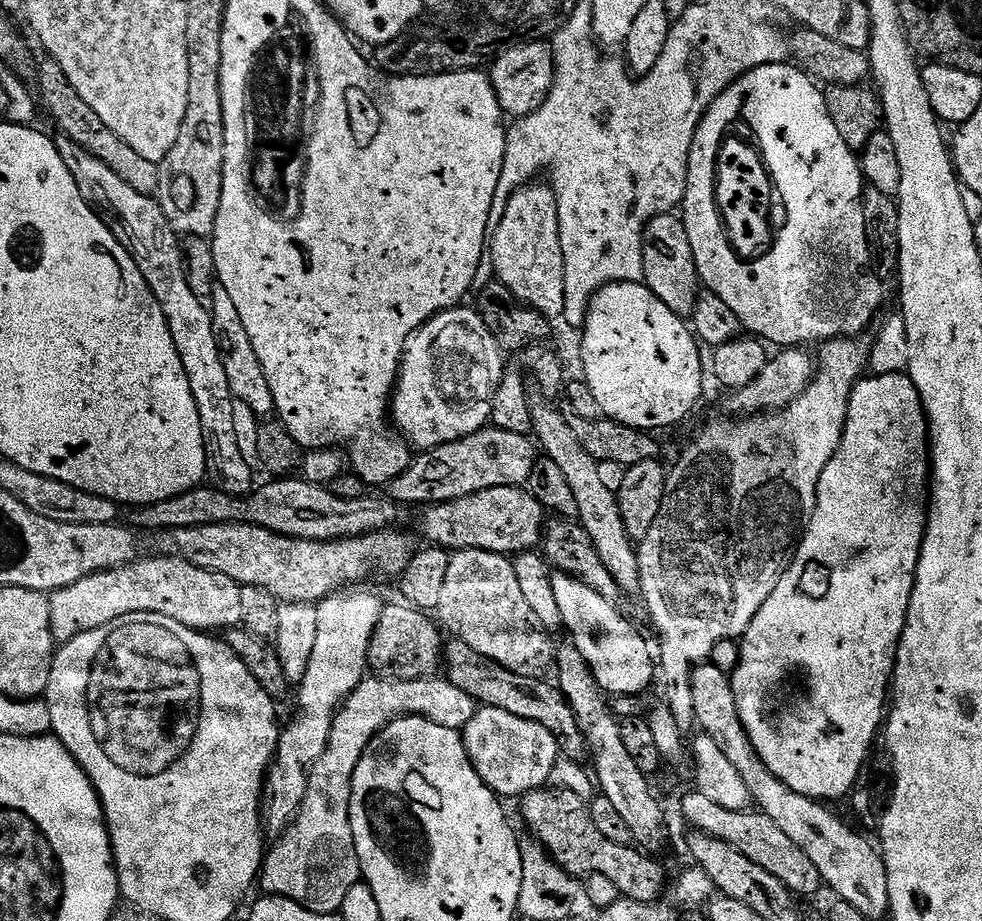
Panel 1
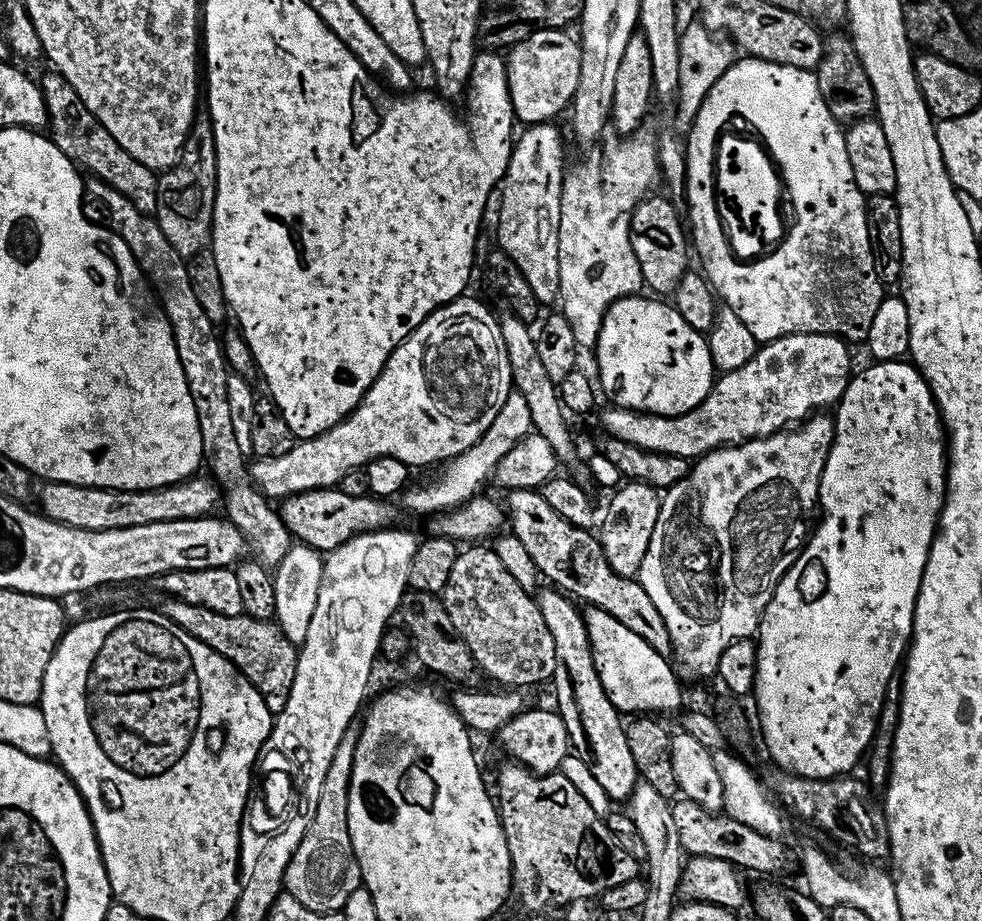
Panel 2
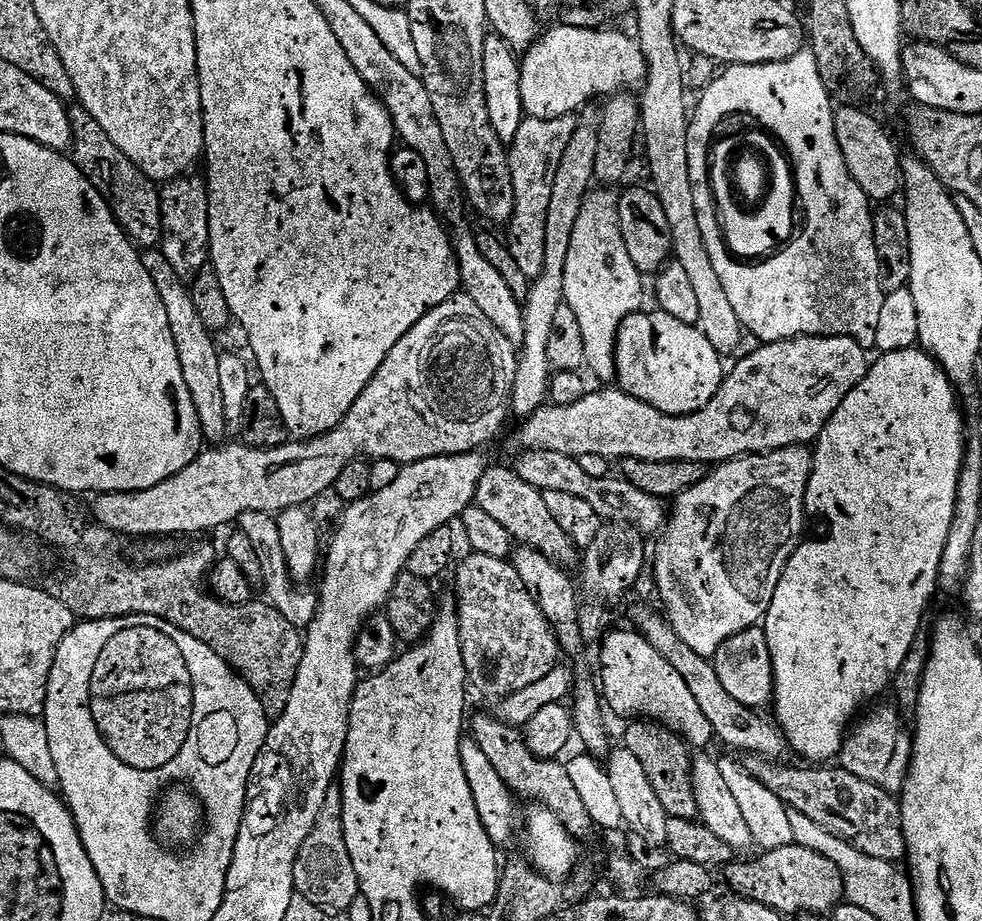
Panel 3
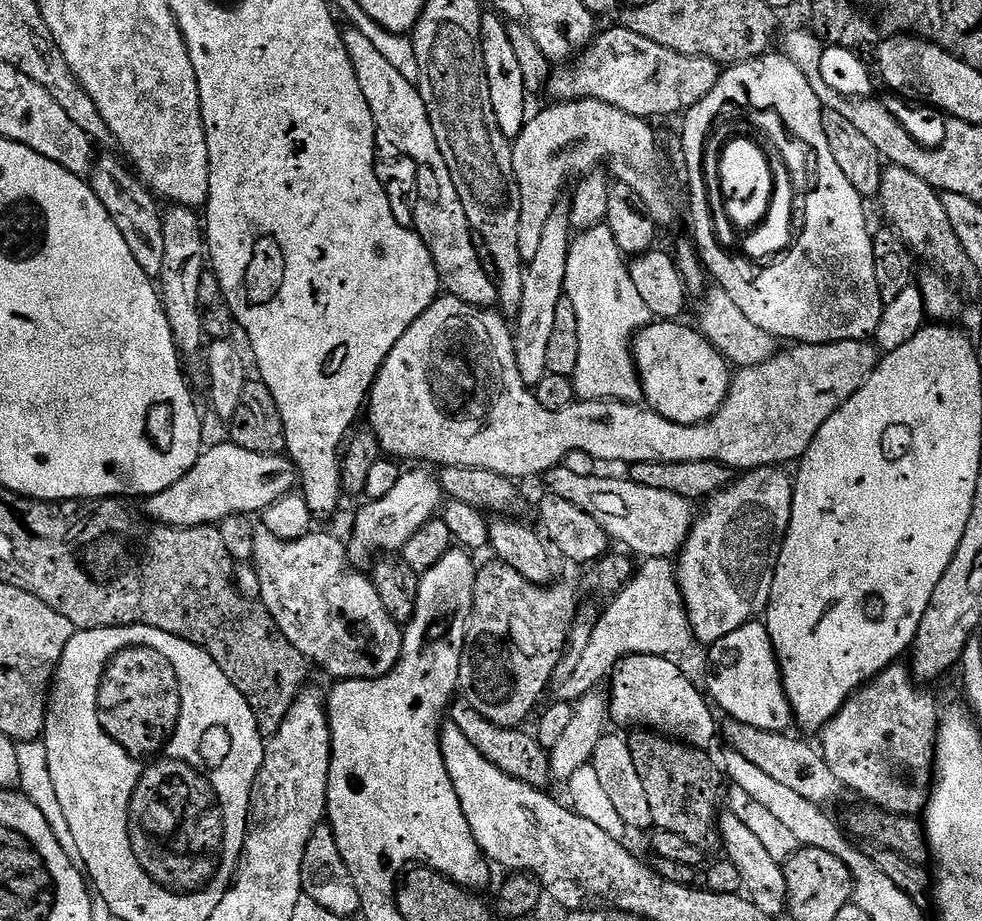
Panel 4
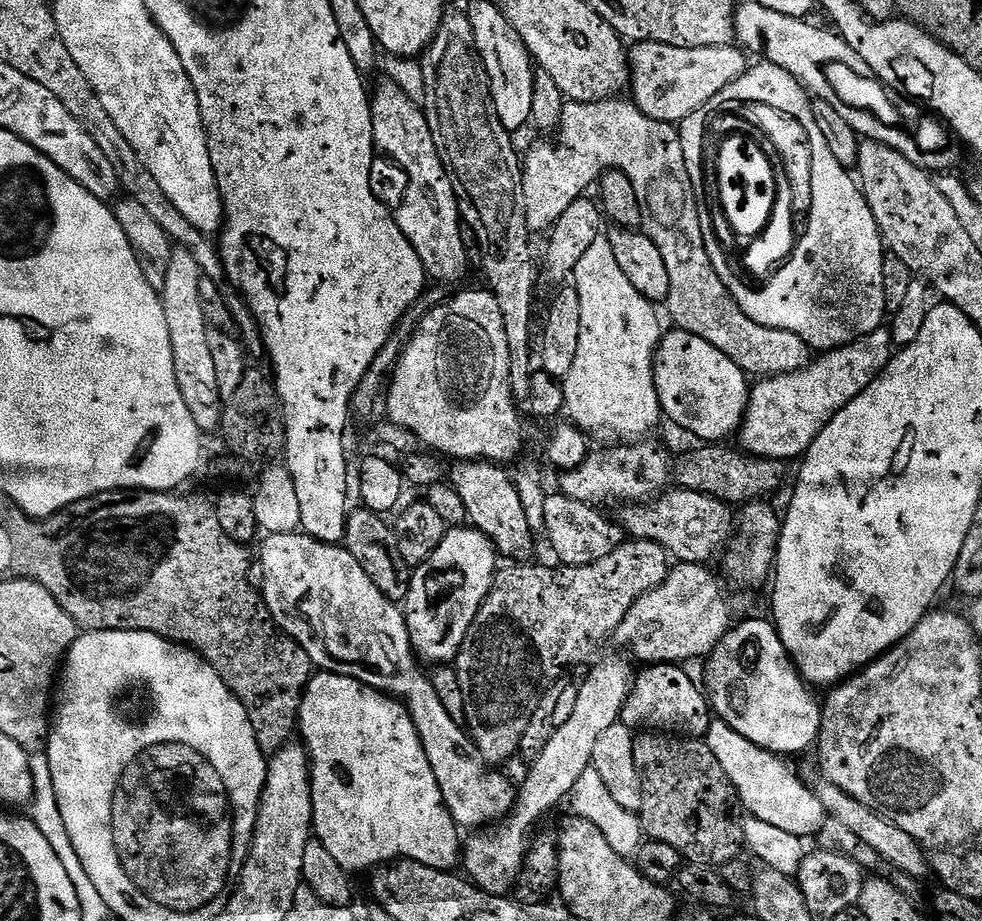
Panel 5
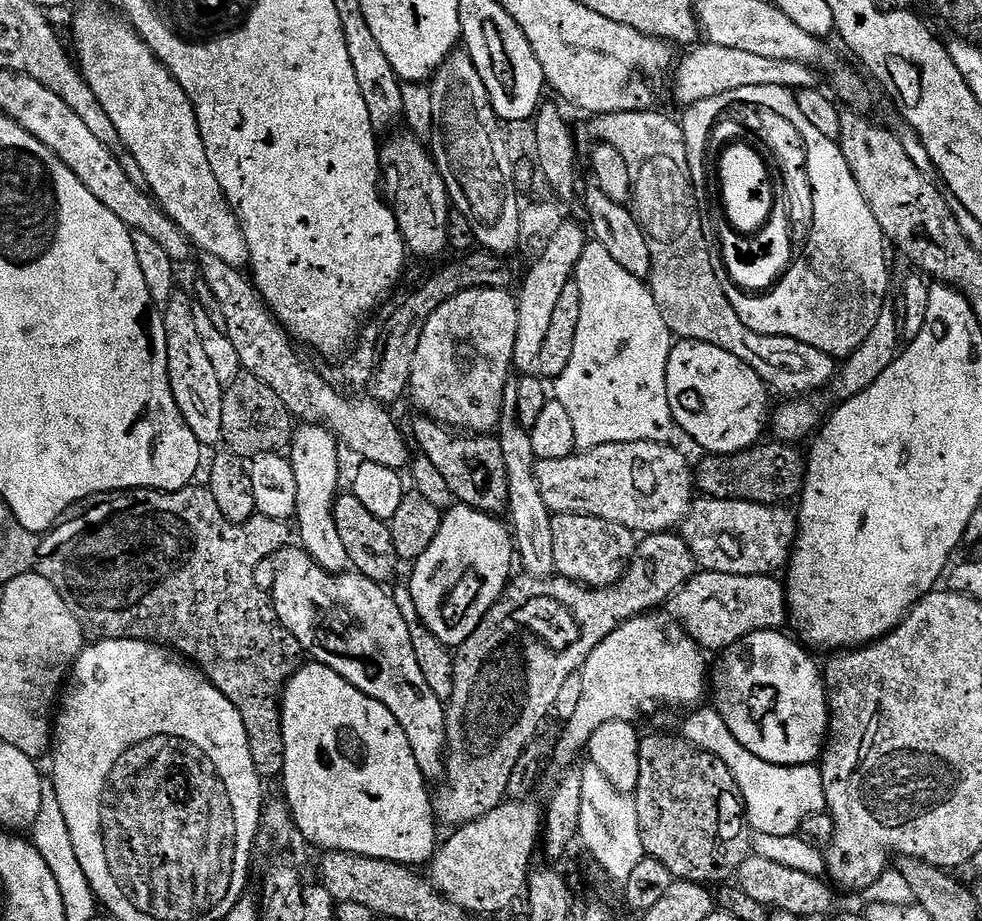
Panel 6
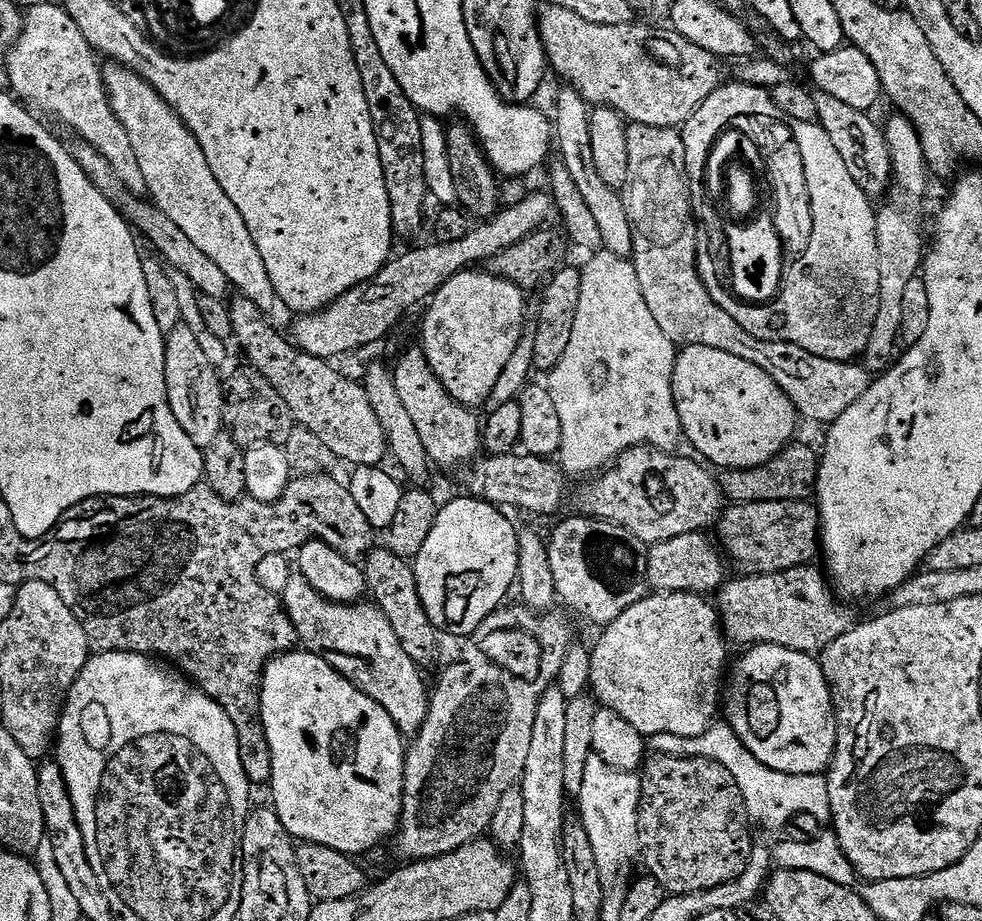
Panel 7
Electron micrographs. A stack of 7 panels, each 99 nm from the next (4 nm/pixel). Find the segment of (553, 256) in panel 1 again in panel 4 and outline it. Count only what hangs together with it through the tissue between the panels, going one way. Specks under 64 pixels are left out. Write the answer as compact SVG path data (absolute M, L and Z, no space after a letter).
M566 100L563 102L552 102L549 103L549 105L549 108L542 109L536 117L533 115L531 118L525 119L524 128L518 135L516 135L516 139L511 141L512 157L514 158L514 174L516 175L516 181L518 182L518 194L522 198L522 215L518 217L518 250L522 254L522 258L525 262L532 260L535 252L538 251L538 246L542 243L543 230L546 227L547 220L550 219L550 210L554 210L554 206L565 195L564 187L567 186L568 179L570 179L575 172L580 172L579 174L587 174L593 169L599 169L601 165L604 164L602 163L604 159L616 160L616 174L614 172L615 179L619 181L619 183L630 186L630 190L634 190L638 194L638 198L642 198L644 211L648 213L648 216L656 223L656 225L664 226L664 224L672 224L675 222L676 200L672 197L672 184L668 181L667 170L664 169L664 156L660 153L660 144L656 141L656 132L650 125L648 125L651 123L649 123L647 119L626 114L622 110L618 110L612 104L607 104L601 100Z

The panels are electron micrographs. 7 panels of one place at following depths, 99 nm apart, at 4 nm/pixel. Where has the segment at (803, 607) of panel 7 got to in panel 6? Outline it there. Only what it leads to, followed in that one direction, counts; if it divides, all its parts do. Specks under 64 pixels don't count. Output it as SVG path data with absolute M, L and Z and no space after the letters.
M697 571L672 597L671 615L694 643L709 653L719 654L751 632L771 632L785 627L788 597L785 585L776 579L775 575L739 576Z

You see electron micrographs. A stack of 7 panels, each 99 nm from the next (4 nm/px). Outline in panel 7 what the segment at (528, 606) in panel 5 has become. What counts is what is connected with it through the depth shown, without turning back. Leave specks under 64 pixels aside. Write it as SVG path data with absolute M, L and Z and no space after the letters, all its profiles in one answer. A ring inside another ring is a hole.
M704 532L682 534L661 544L653 544L646 552L646 579L649 589L656 592L695 592L709 594L719 590L726 583L724 576L725 557L715 543L707 540ZM527 606L508 607L501 607L485 618L482 626L478 626L478 630L474 630L472 635L463 641L464 649L461 650L460 657L441 674L436 688L434 684L431 689L426 722L422 722L422 730L411 741L404 757L404 809L400 812L400 826L395 833L394 841L396 840L397 854L405 856L403 858L405 861L438 858L442 854L450 854L466 846L471 840L481 839L489 831L502 794L511 787L519 785L520 779L524 777L526 757L530 754L530 741L534 735L534 714L538 714L538 702L542 694L546 694L546 690L556 684L556 676L562 670L562 662L573 640L567 626L558 617L548 616L552 614L537 614Z

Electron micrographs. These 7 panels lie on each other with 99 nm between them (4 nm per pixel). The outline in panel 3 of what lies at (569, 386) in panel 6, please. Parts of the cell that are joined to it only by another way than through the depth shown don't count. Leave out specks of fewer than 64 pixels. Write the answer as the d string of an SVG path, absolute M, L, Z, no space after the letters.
M612 190L596 191L589 191L587 198L584 199L578 220L574 222L574 230L570 234L570 254L566 254L564 275L564 303L578 322L578 330L584 343L584 362L587 371L592 371L600 380L608 380L604 382L612 382L616 379L616 334L628 316L641 311L645 277L636 269L634 262L630 262L630 254L626 254L626 242L622 242L620 237L617 193Z

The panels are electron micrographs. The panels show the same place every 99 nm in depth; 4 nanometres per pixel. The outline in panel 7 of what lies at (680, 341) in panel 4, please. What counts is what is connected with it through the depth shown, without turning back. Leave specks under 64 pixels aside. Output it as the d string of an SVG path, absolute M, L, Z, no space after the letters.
M681 347L676 354L672 393L683 435L696 447L695 455L705 456L700 458L713 469L762 466L793 443L798 413L788 395L766 370L726 354L726 350Z

